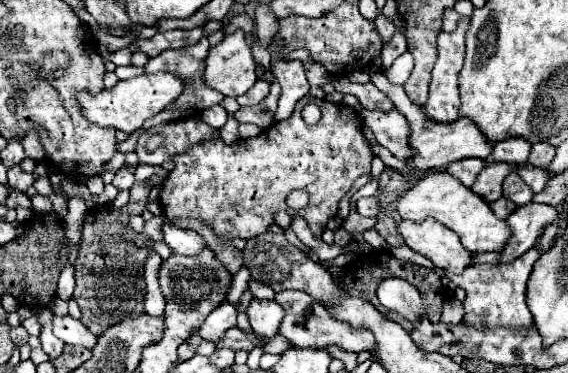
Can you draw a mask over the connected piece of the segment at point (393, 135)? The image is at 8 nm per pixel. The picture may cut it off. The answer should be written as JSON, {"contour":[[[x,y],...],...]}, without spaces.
{"contour":[[[362,109],[358,117],[362,125],[374,133],[374,139],[394,157],[406,161],[408,155],[412,155],[412,149],[408,149],[408,121],[396,109],[388,113]]]}

